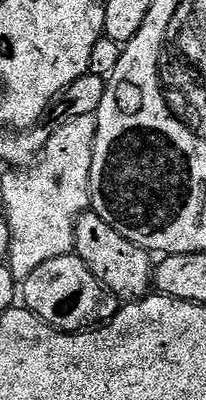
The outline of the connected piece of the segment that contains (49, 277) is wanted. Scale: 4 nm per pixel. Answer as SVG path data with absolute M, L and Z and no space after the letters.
M69 255L42 263L30 279L22 282L22 301L33 313L61 333L91 331L112 320L121 302L86 267L81 257Z

